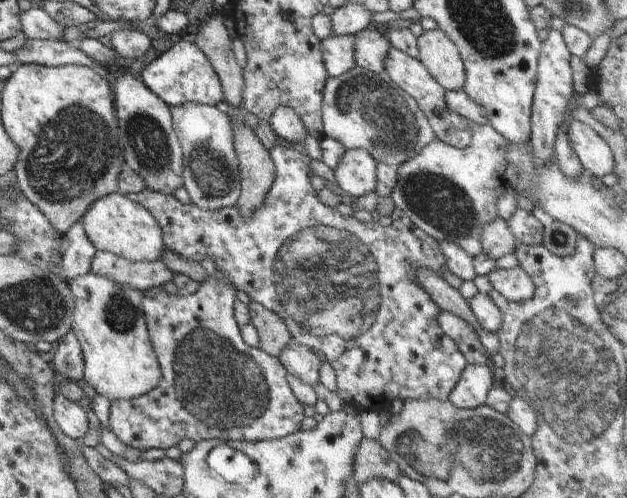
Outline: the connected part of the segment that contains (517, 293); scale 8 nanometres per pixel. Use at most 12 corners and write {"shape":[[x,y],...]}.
{"shape":[[520,266],[496,267],[487,275],[507,300],[521,302],[535,292]]}

